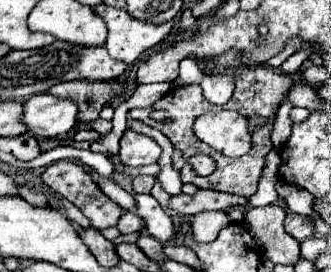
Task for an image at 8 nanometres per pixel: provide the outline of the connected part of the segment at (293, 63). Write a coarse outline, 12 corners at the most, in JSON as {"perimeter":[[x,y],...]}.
{"perimeter":[[302,49],[290,56],[281,66],[282,73],[293,74],[313,52]]}

